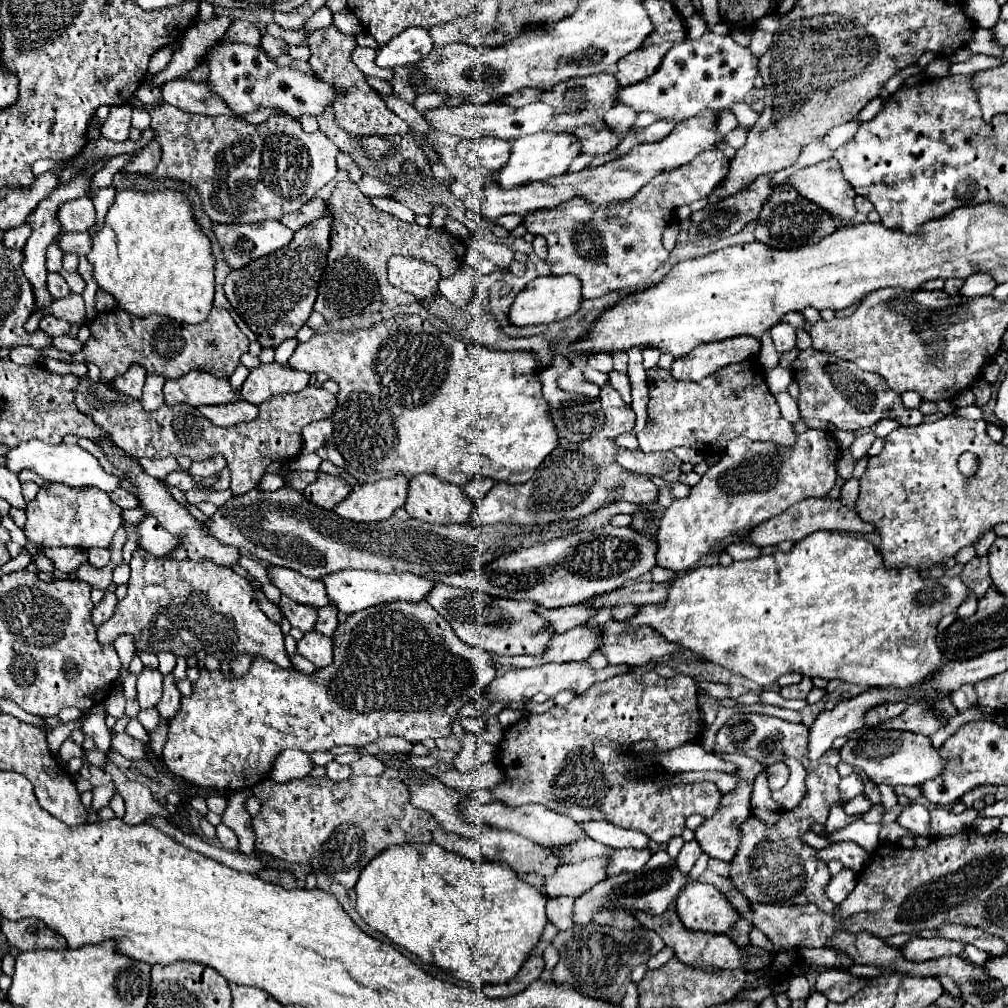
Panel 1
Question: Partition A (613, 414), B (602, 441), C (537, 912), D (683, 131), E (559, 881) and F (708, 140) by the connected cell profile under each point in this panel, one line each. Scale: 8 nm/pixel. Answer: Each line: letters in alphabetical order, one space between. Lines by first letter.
A B
C
D F
E

